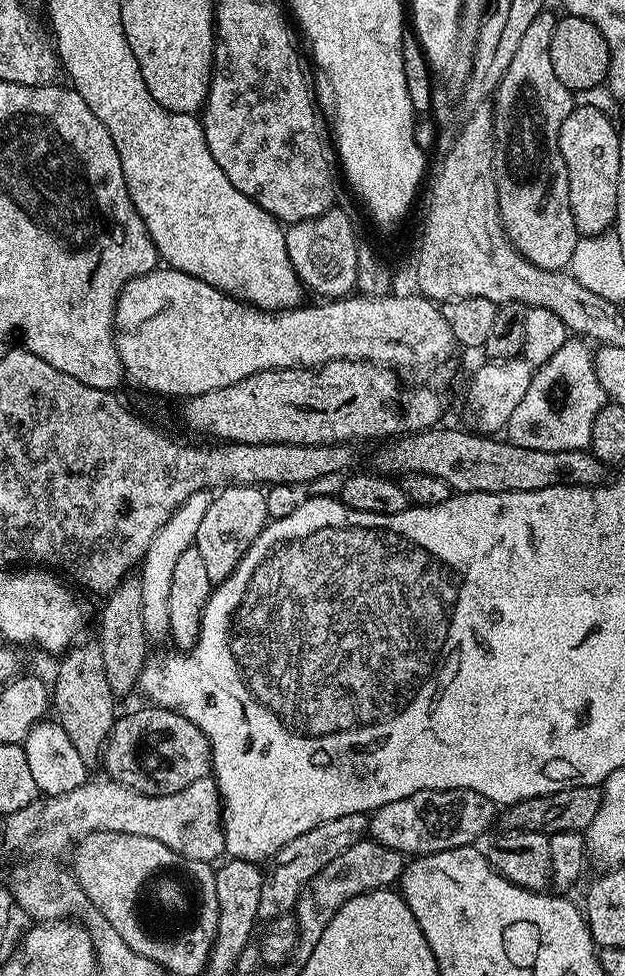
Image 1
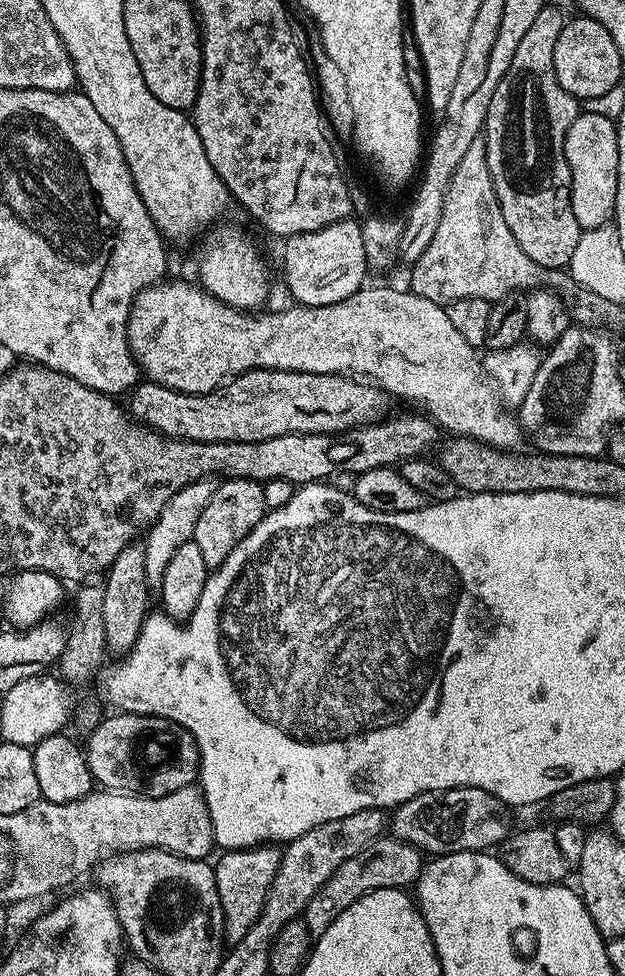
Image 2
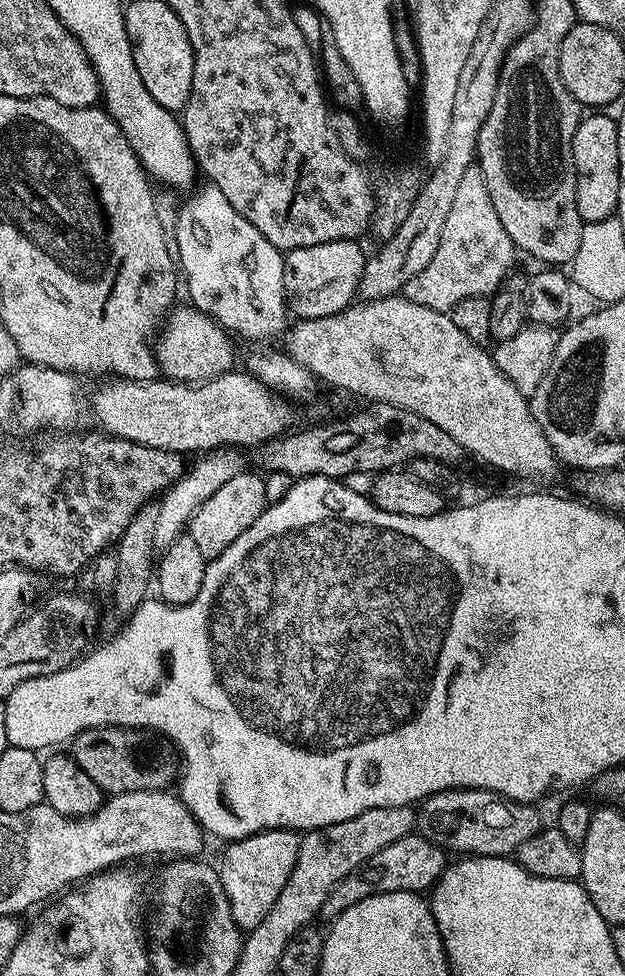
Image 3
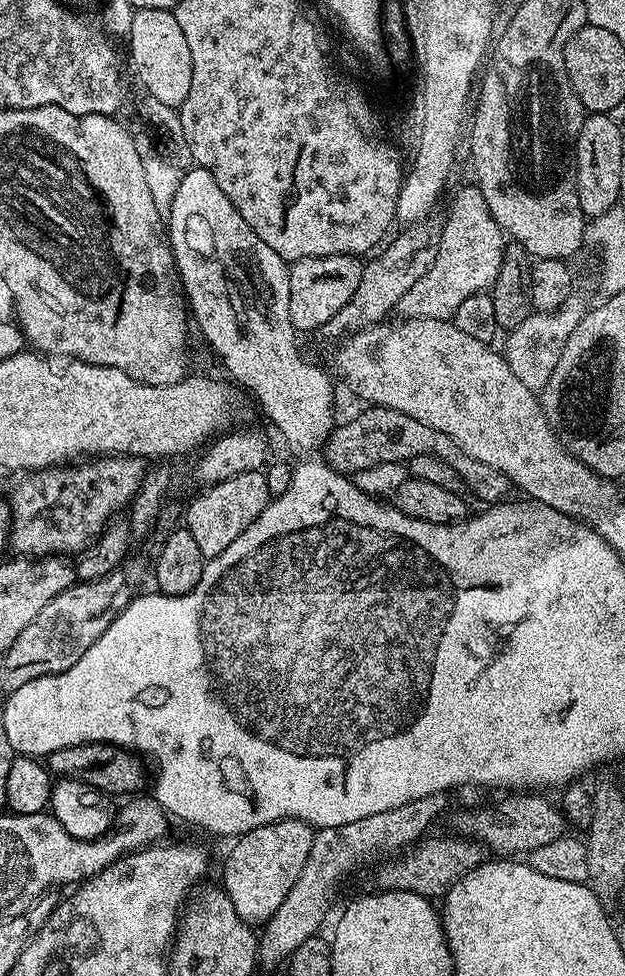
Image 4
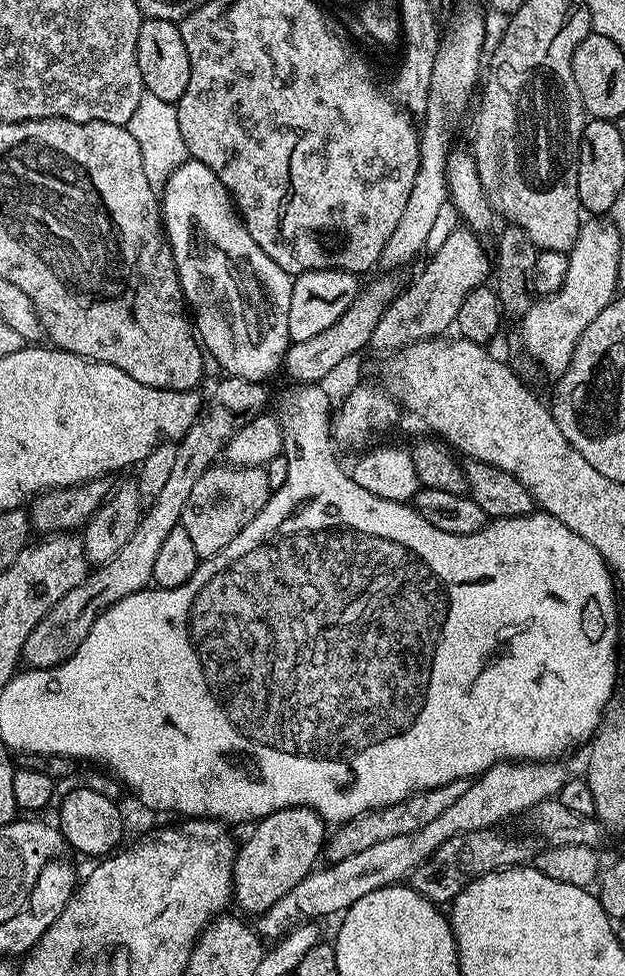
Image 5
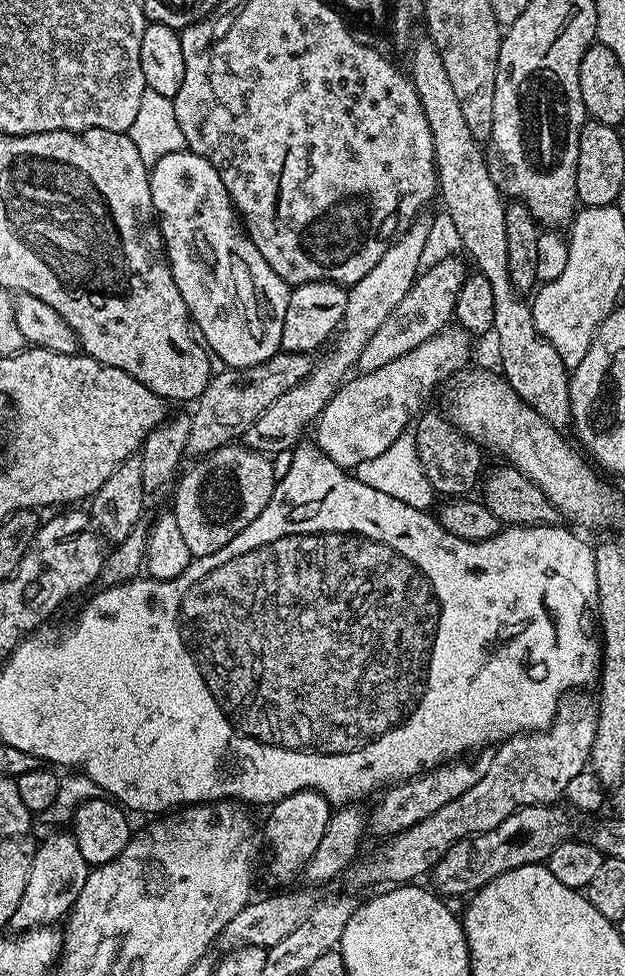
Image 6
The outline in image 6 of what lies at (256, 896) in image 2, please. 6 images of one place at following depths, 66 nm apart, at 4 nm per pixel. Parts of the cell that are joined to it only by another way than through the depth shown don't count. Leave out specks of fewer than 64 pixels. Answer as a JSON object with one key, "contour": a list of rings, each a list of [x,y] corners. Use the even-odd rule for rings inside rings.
{"contour":[[[315,790],[295,792],[271,805],[272,813],[262,824],[262,844],[268,847],[268,872],[274,879],[288,880],[303,873],[304,865],[310,862],[314,850],[318,850],[318,842],[322,842],[322,834],[326,834],[333,811],[327,798]]]}

